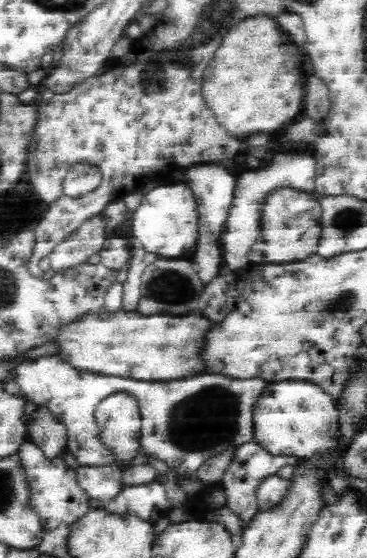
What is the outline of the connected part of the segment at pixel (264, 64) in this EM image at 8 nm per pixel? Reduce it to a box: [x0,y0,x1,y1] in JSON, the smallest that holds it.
[202,16,304,136]

